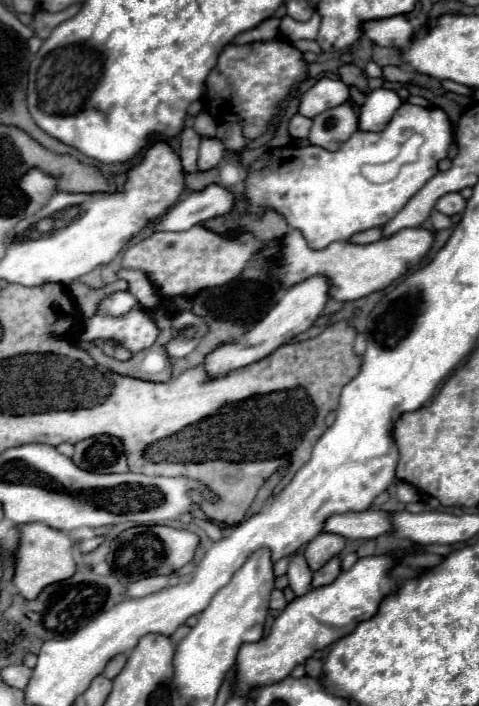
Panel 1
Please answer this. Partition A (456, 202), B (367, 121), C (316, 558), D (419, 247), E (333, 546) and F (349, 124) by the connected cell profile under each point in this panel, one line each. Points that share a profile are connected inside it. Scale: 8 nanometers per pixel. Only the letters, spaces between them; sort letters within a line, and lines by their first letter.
A
B
C E
D
F

